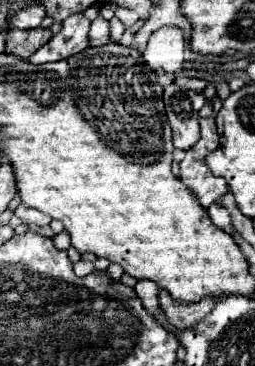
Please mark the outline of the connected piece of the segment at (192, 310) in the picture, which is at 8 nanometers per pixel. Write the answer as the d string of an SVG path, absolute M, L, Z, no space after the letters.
M160 289L160 293L158 293L158 301L160 301L162 309L166 311L168 321L174 327L178 327L178 329L190 329L190 327L194 327L194 323L198 323L198 319L204 319L214 309L214 305L218 303L218 299L214 299L214 297L200 299L198 303L176 301L164 289Z

